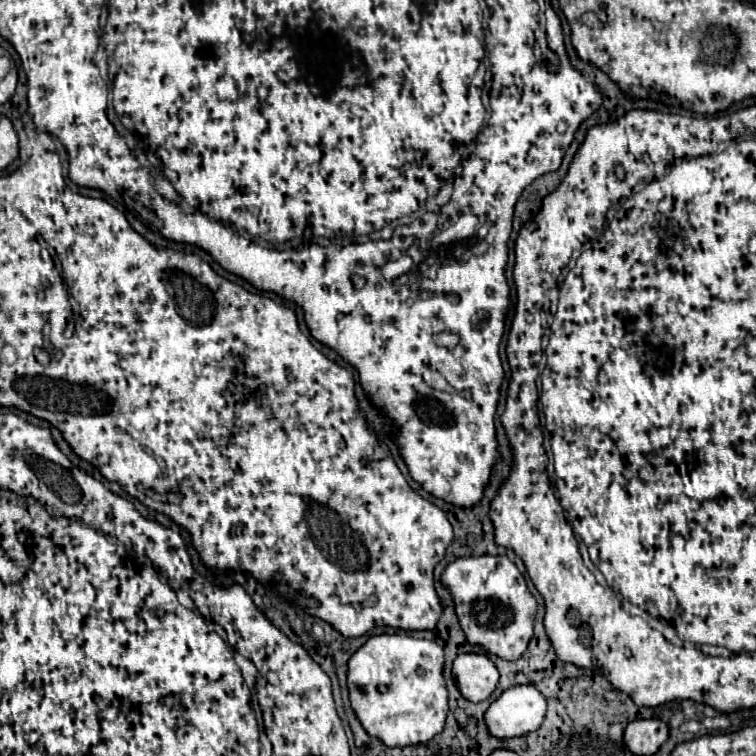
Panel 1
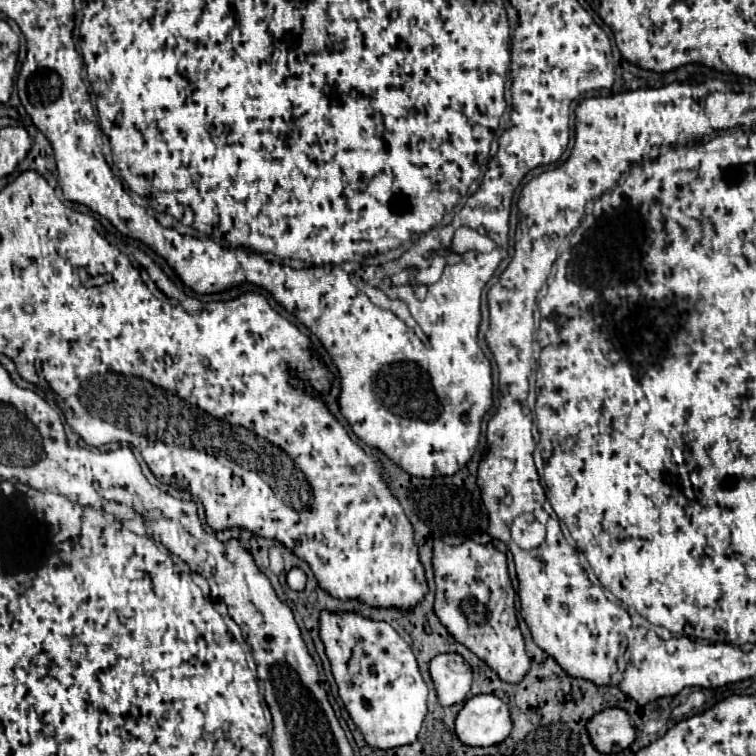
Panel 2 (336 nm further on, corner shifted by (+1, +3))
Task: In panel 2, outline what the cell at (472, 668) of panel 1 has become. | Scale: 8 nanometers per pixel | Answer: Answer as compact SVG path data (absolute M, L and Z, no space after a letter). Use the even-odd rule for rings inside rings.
M458 653L436 655L430 661L430 677L438 695L438 703L448 707L466 699L472 685L472 669Z

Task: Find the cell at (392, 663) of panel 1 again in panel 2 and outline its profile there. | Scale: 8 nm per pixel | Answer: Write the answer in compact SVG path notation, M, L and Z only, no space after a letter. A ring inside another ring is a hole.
M320 611L318 629L326 649L326 657L332 665L334 679L338 683L340 699L356 727L362 731L364 741L370 747L378 749L392 749L414 743L426 717L428 689L422 681L410 645L388 623L372 621L356 611ZM360 639L364 645L360 667L358 673L350 673L350 657Z

